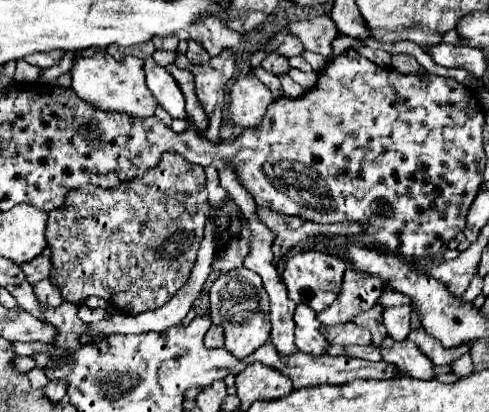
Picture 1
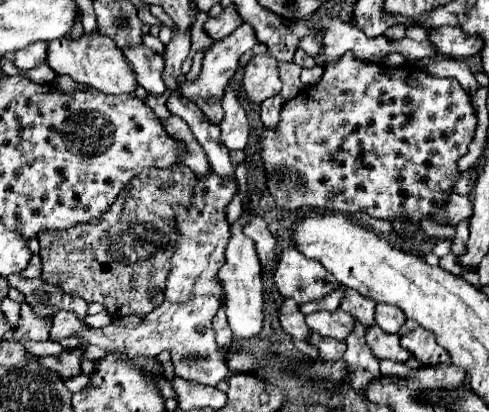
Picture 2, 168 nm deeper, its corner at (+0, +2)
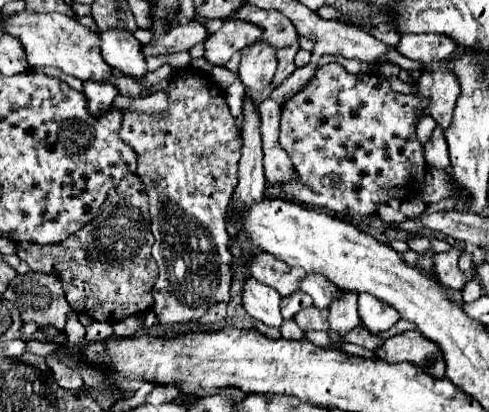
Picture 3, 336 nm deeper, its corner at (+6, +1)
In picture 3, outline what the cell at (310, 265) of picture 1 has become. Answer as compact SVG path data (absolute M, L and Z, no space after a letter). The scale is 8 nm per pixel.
M270 253L256 255L250 263L250 271L260 283L276 289L282 297L288 297L290 293L298 291L302 277L306 275L302 273L302 269L292 269L284 261L274 259Z

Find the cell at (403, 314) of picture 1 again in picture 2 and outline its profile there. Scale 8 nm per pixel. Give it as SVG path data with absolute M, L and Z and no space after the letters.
M376 304L376 324L384 330L384 332L398 332L400 326L404 324L406 316L396 308L396 306L388 306L388 304Z

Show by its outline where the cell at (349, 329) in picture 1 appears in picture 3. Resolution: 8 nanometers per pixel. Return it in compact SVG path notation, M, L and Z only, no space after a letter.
M306 307L302 309L294 321L300 325L302 331L328 331L328 309Z

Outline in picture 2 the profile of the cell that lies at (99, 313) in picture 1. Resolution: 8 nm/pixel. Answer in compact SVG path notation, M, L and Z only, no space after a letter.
M12 274L8 276L8 286L24 294L26 304L32 308L36 316L44 318L44 316L54 316L56 310L70 310L80 320L86 318L88 304L84 298L64 292L56 284L46 284L42 278L28 280L20 274Z

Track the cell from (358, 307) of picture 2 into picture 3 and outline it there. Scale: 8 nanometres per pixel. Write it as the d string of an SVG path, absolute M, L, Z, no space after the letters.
M314 273L304 277L302 291L314 299L316 307L330 307L332 301L336 301L344 295L344 291L338 289L336 285L330 285L330 281L326 281L326 277L318 277Z

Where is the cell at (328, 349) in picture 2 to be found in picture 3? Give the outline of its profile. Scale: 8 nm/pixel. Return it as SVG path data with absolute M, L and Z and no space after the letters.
M292 319L286 321L286 323L282 323L280 331L282 331L282 337L284 337L284 339L306 339L304 331L302 331Z

